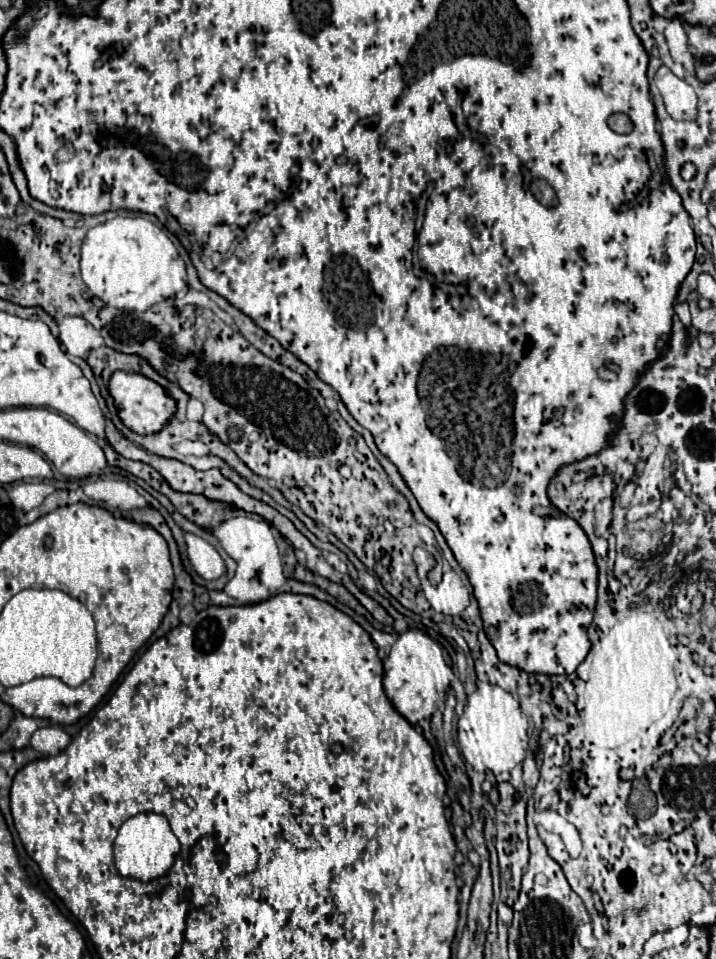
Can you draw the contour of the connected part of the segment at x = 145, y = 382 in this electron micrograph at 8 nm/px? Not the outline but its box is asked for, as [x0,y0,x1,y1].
[108,370,176,434]

